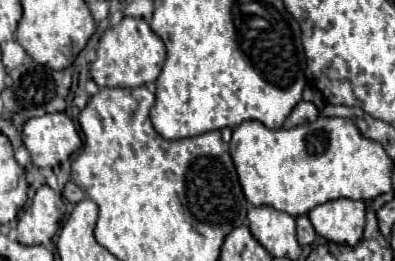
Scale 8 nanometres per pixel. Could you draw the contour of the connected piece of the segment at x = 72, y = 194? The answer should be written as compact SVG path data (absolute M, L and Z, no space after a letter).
M67 182L65 184L65 188L63 188L63 196L69 200L69 202L79 202L79 200L83 200L85 198L85 192L77 186L77 184L73 184L73 182Z

